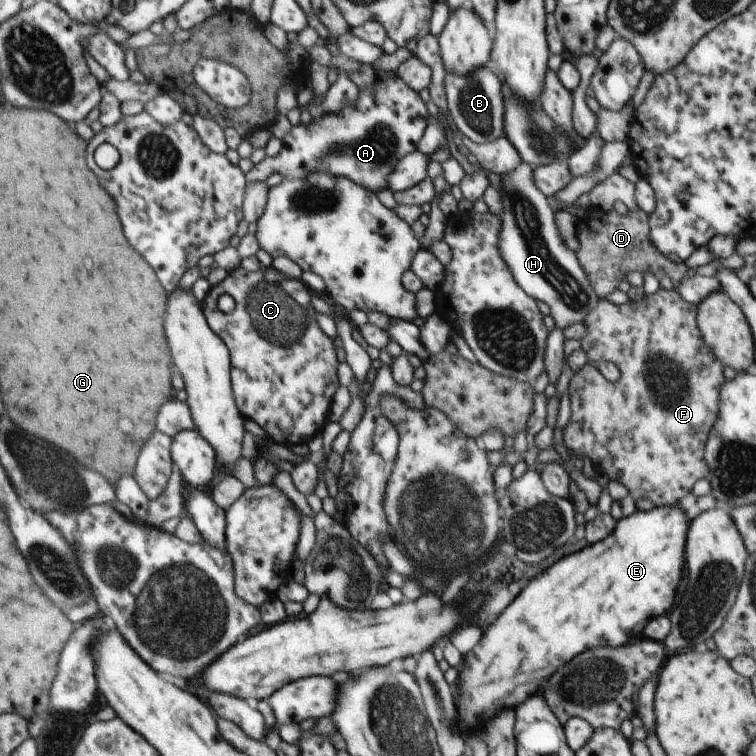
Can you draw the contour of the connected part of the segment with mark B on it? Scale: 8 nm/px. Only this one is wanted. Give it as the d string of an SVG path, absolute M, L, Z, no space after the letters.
M484 66L469 75L446 74L445 92L448 111L453 116L460 132L475 143L484 144L494 142L505 134L503 126L503 112L505 100L502 80L490 66Z

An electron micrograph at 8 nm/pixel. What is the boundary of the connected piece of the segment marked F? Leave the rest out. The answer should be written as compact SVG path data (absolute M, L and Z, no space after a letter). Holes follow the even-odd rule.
M658 289L654 294L644 295L639 301L630 300L624 305L616 306L605 298L600 298L594 310L585 318L587 334L581 338L581 348L587 354L588 362L576 371L570 381L569 398L571 400L571 419L565 428L563 435L568 448L574 450L578 456L588 456L596 470L602 474L608 474L610 480L621 482L629 490L629 495L636 500L649 500L652 506L669 507L676 506L685 496L691 493L694 484L700 479L706 479L710 475L708 464L705 461L705 444L709 432L713 429L719 413L719 395L721 386L725 383L724 365L708 348L702 333L697 325L697 310L695 304L689 303L677 290ZM594 362L612 362L620 371L620 379L614 383L608 381L594 367Z

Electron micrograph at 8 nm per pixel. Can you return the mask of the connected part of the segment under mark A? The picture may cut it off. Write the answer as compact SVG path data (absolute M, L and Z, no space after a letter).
M376 76L375 83L362 87L355 103L343 102L341 109L335 113L324 113L320 118L313 119L309 125L301 123L293 126L290 132L281 139L283 147L274 157L266 157L255 164L245 174L248 181L266 181L274 173L291 179L306 179L313 172L330 173L333 177L346 177L377 193L387 188L389 176L397 162L407 154L417 150L417 143L423 137L429 120L428 109L422 97L412 90L400 77Z

